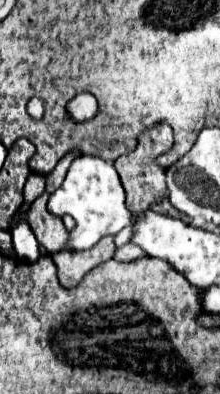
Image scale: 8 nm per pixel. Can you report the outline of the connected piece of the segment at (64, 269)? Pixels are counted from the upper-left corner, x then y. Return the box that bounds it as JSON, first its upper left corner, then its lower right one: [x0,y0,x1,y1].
[51,236,115,288]

